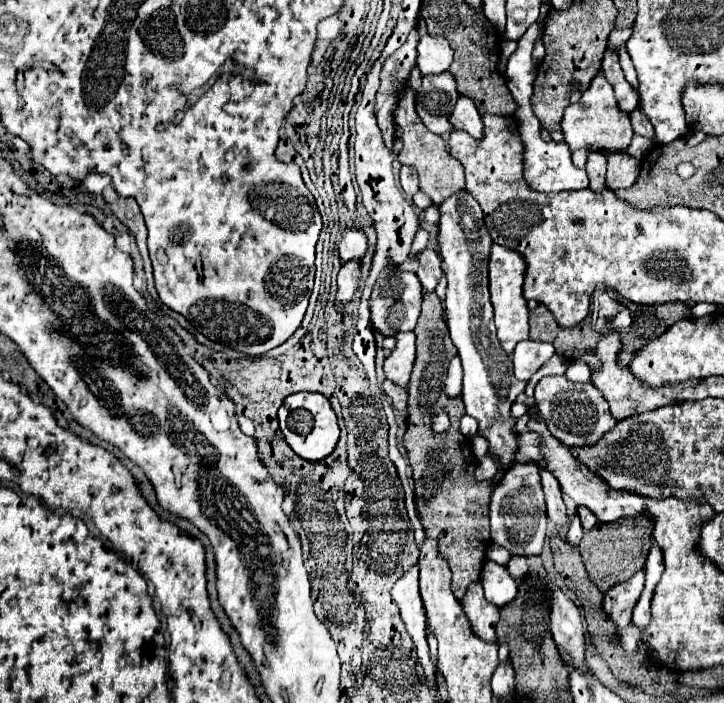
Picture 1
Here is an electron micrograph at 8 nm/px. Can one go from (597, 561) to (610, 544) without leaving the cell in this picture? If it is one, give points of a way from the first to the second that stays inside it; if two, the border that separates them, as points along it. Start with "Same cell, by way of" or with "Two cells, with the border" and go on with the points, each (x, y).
Same cell, by way of (606, 555)

